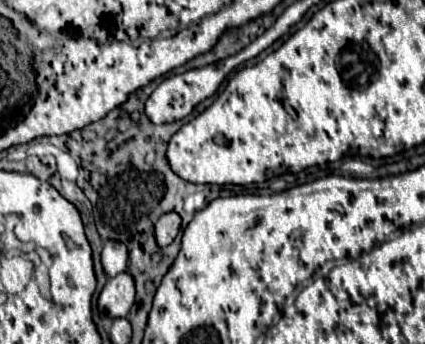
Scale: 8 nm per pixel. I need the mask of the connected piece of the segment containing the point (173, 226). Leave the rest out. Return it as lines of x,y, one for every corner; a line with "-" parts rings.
164,214
162,218
158,218
156,230
154,230
156,244
158,244
160,248
172,244
172,240
174,240
176,234
178,234
178,228
180,228
180,216
178,216
178,214

